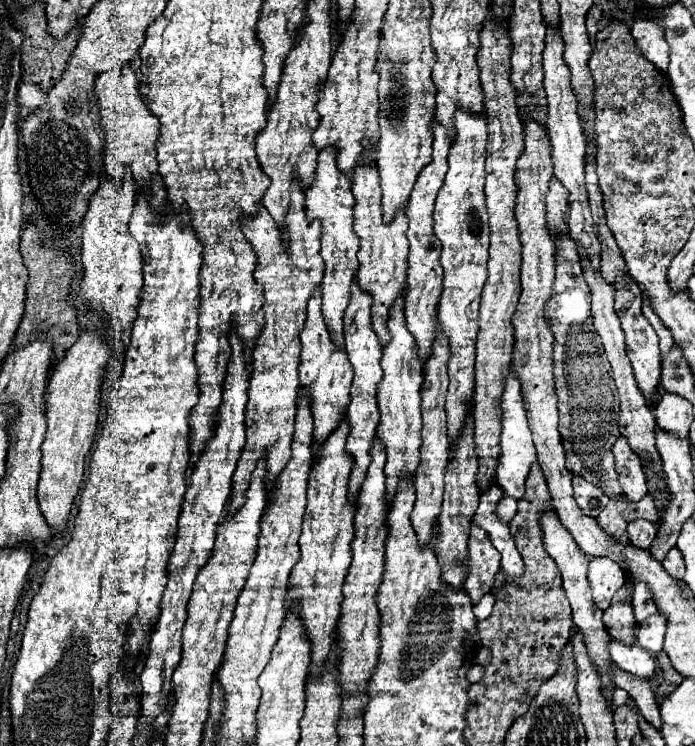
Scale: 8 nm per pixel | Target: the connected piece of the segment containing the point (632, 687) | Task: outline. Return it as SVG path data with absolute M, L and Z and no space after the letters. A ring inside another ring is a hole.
M610 663L610 673L612 673L614 683L618 687L622 687L624 691L628 691L630 697L634 697L634 701L640 709L640 715L644 719L648 719L650 725L660 729L660 713L658 713L658 705L656 705L656 699L654 699L654 693L650 689L648 681L632 677L632 673L624 673L624 669L620 669L616 663Z

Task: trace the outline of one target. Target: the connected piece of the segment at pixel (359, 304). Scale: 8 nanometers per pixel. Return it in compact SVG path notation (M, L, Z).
M352 281L352 295L350 295L350 303L344 311L344 345L348 351L348 359L354 367L354 381L352 381L352 389L350 389L350 405L348 405L348 423L350 423L350 435L348 435L348 443L346 443L346 451L352 453L354 457L354 467L352 467L352 477L350 477L350 497L356 499L360 483L366 475L366 469L370 465L370 445L372 445L372 437L374 431L378 427L380 421L380 411L378 411L378 399L376 399L376 387L380 383L382 377L382 369L380 369L380 353L382 353L382 345L378 341L376 331L372 329L372 321L370 321L370 305L372 305L372 295L366 293L364 289L358 287L358 281Z

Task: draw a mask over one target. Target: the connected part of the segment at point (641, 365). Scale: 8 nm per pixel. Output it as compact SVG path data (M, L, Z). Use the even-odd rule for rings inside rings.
M622 273L620 277L616 277L614 287L616 287L614 309L622 321L622 331L626 335L626 349L628 349L628 357L634 367L634 377L636 377L638 387L644 393L644 397L650 399L650 395L660 385L660 361L662 359L660 359L660 351L658 351L658 335L652 329L652 325L648 323L648 319L642 315L642 289L636 285L636 281L632 281L632 277L628 273Z

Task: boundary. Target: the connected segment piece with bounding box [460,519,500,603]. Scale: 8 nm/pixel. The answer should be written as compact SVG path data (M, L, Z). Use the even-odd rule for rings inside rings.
M472 519L468 555L464 561L460 561L468 569L464 589L470 595L472 603L478 603L480 597L492 589L494 577L500 569L500 553L488 541L488 533L480 529L480 525L476 525L476 521Z

